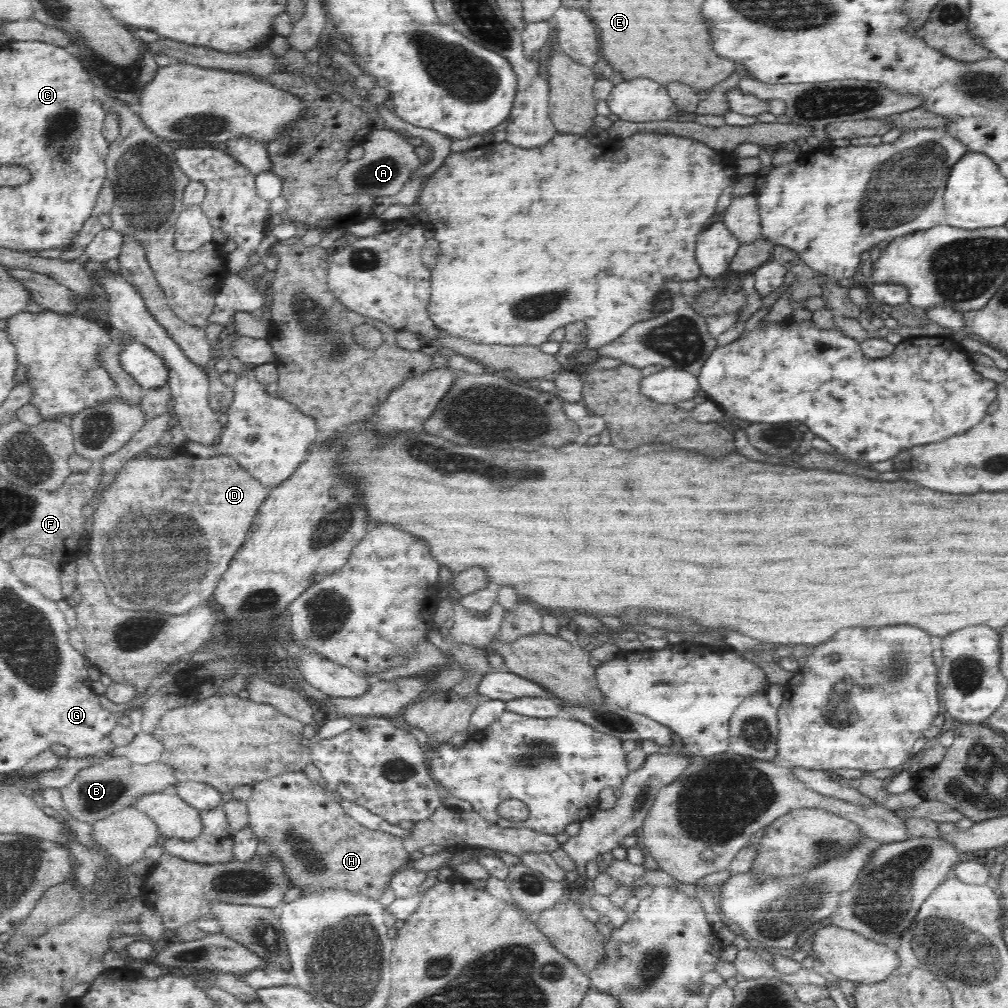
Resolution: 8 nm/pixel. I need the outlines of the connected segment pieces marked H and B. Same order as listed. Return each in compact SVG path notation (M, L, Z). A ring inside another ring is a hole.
M304 771L277 774L252 784L252 794L246 804L248 827L260 842L268 844L271 854L281 860L285 878L290 880L292 886L302 888L302 894L338 888L378 901L396 870L411 861L410 853L404 849L403 838L358 824L344 813L338 798L323 783L310 781Z
M112 757L104 763L96 763L83 768L74 776L74 780L64 788L60 788L64 808L76 820L93 824L114 812L118 812L152 792L160 792L182 781L185 775L182 771L159 763L158 760L149 765L140 765L126 760L124 757Z

